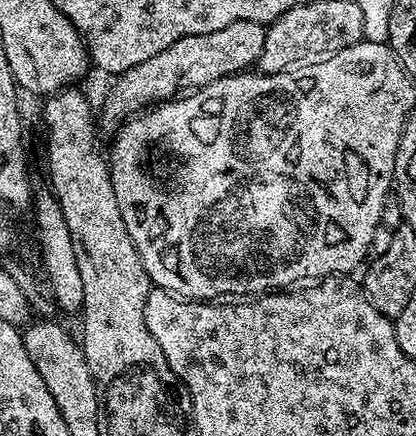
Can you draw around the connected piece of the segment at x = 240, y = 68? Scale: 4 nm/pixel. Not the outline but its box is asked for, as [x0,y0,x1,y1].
[104,20,266,124]

